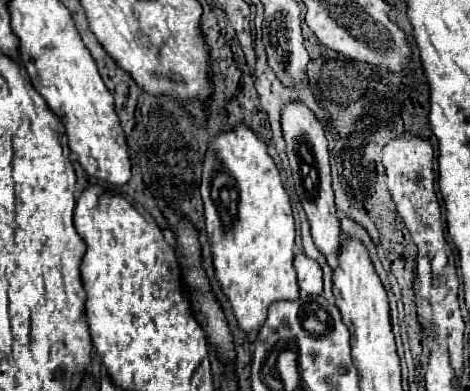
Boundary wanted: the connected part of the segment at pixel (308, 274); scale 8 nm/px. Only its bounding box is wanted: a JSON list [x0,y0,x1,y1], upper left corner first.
[294,253,322,295]

